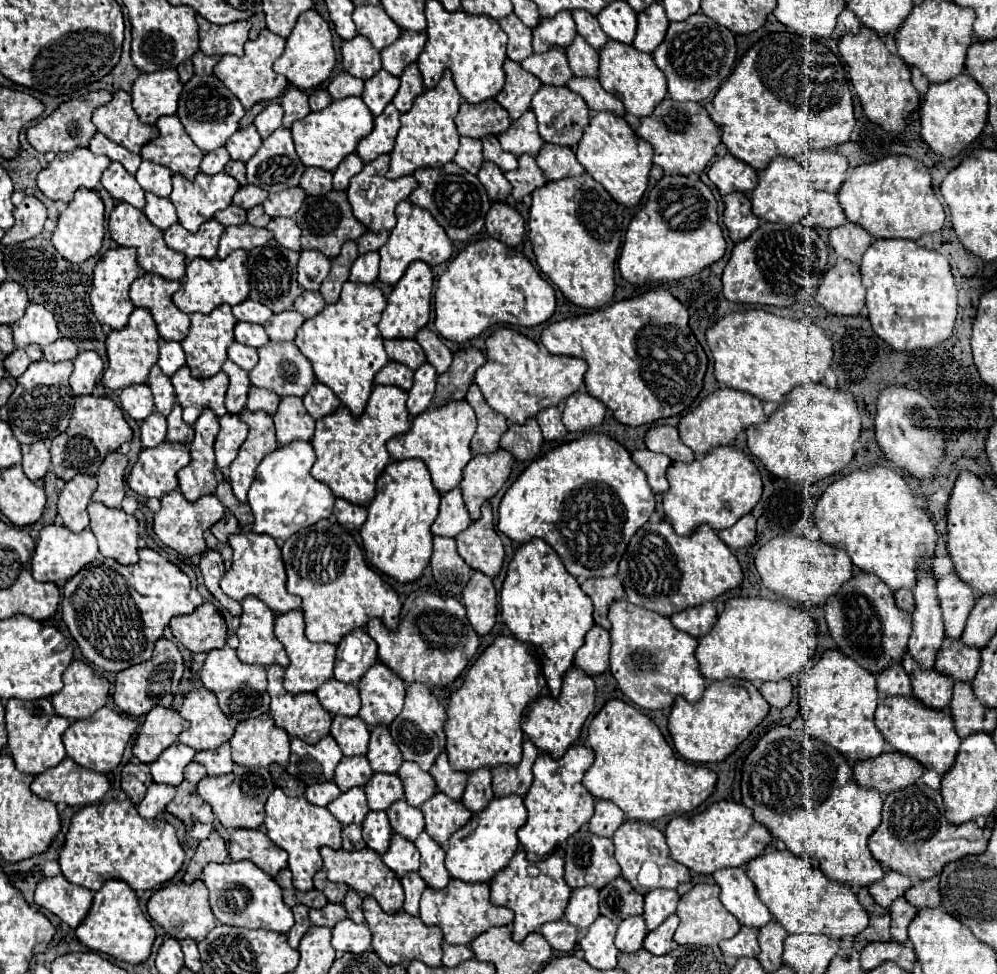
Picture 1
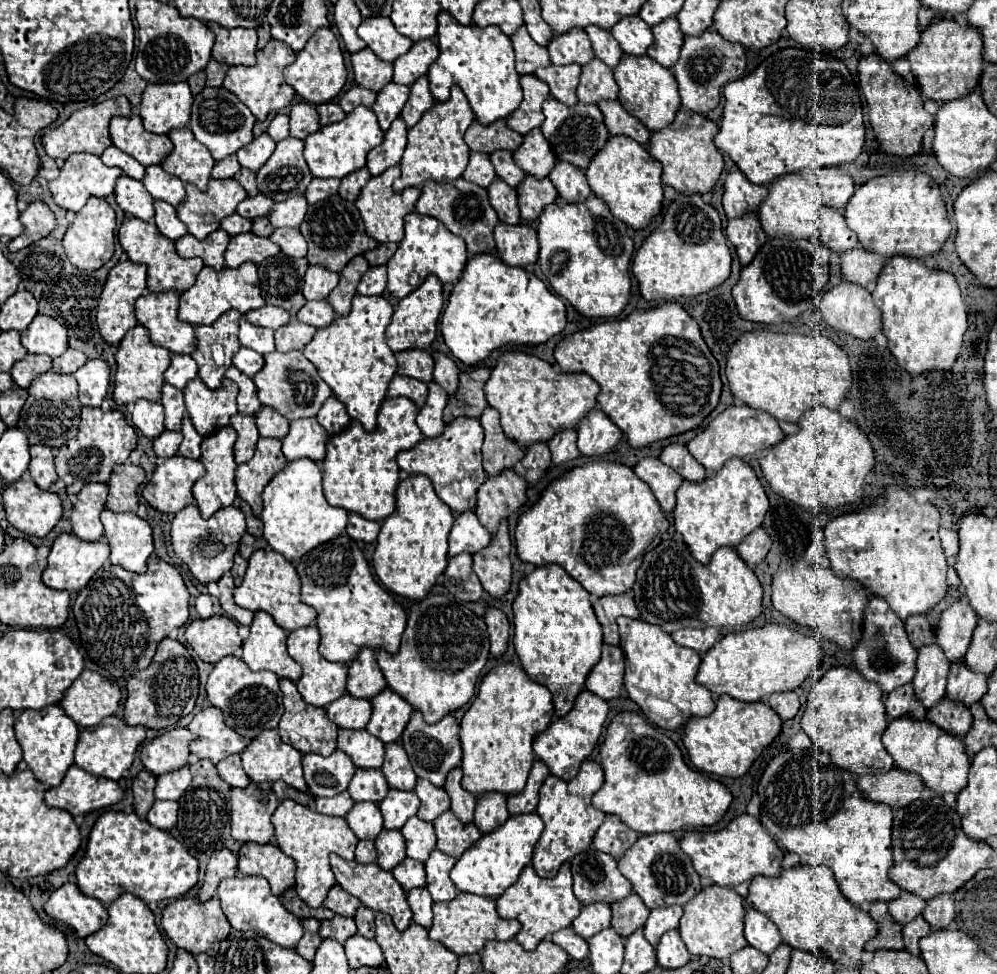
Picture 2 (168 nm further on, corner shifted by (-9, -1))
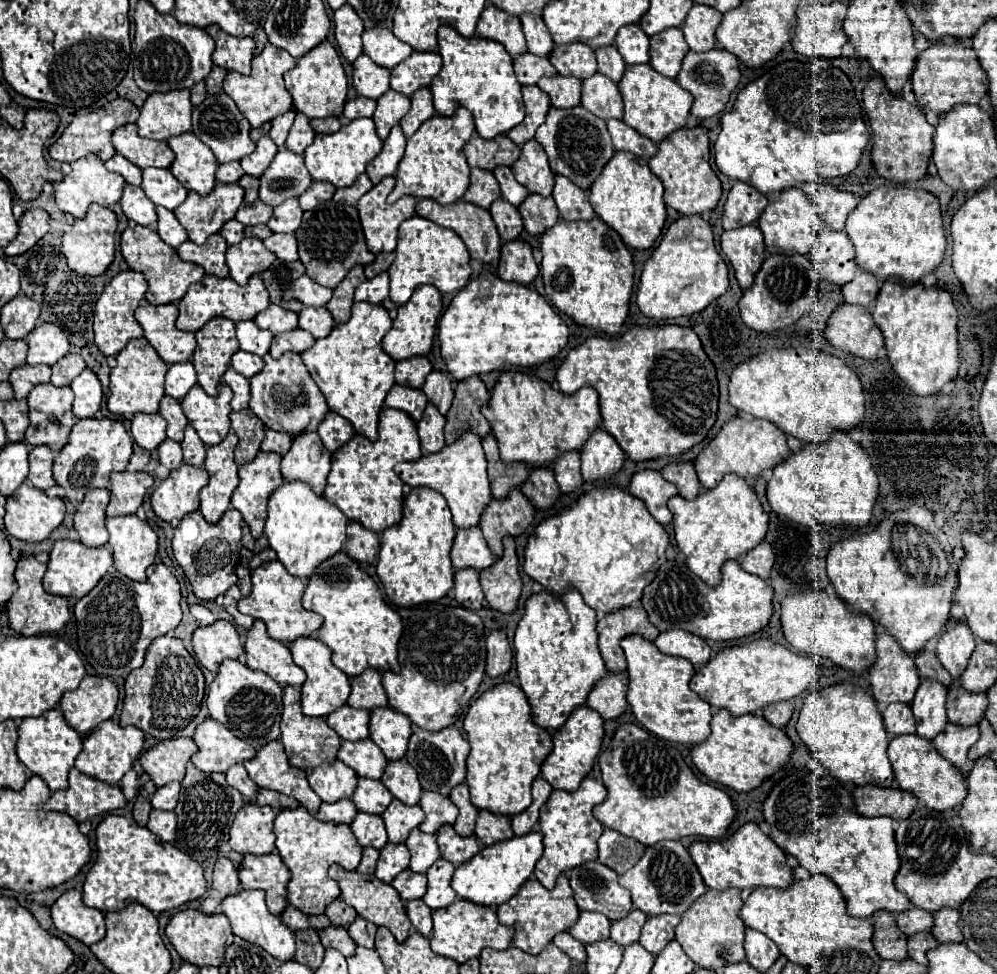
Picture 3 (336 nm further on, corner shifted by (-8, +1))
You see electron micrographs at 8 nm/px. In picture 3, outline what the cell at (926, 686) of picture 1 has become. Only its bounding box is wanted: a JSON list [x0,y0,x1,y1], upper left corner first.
[933,723,979,771]

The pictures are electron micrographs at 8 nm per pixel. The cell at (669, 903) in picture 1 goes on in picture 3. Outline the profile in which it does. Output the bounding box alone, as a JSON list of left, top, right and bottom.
[639,915,679,955]

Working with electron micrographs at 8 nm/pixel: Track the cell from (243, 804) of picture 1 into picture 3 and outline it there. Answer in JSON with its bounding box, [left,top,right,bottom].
[229,801,275,855]

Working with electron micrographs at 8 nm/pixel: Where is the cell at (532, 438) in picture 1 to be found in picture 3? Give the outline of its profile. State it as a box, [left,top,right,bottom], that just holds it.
[521,467,559,509]

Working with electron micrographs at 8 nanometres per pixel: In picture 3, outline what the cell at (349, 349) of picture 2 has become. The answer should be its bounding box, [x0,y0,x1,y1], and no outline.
[301,301,395,441]

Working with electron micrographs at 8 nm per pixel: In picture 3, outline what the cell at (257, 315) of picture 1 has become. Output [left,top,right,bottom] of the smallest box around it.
[253,305,297,335]

